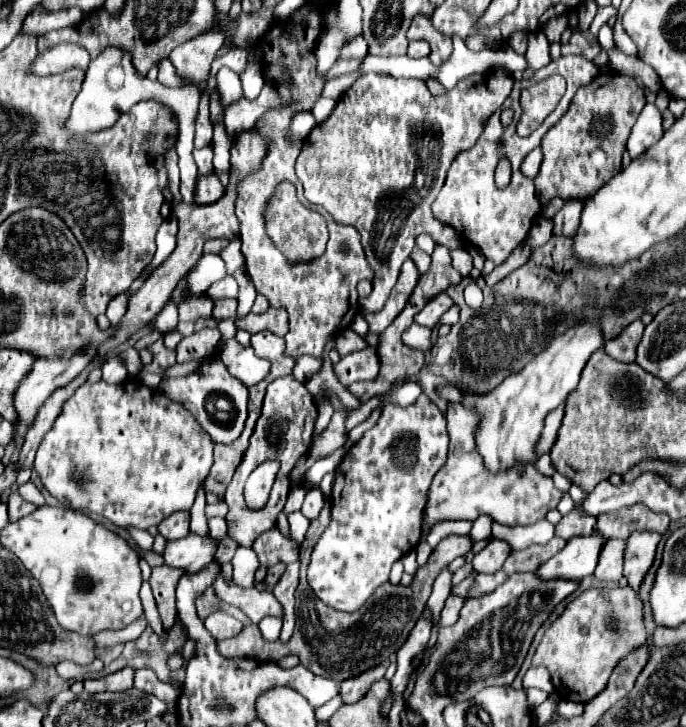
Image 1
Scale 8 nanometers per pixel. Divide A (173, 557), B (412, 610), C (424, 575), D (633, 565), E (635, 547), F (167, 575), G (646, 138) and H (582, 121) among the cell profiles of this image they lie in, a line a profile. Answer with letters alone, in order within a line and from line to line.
A
B C
D E
F
G
H

